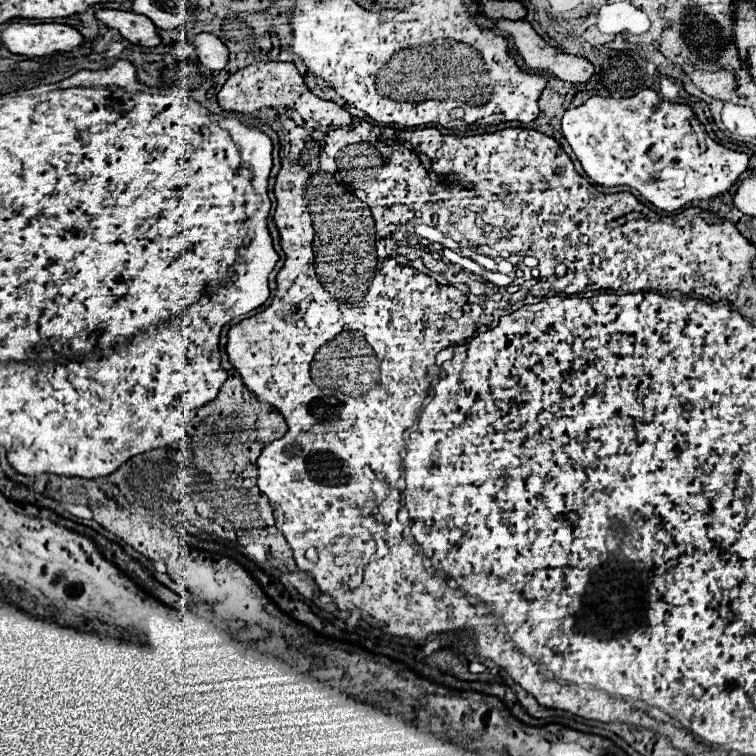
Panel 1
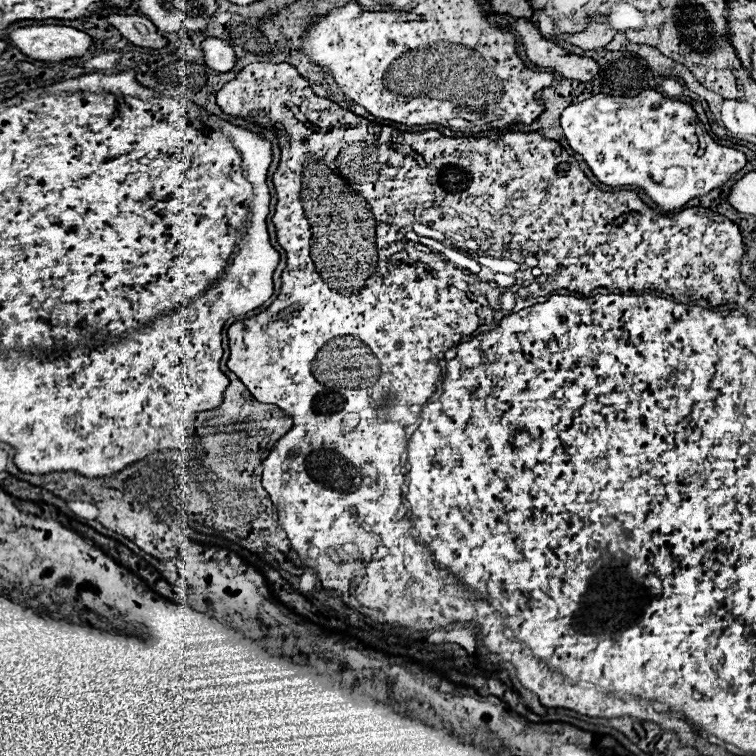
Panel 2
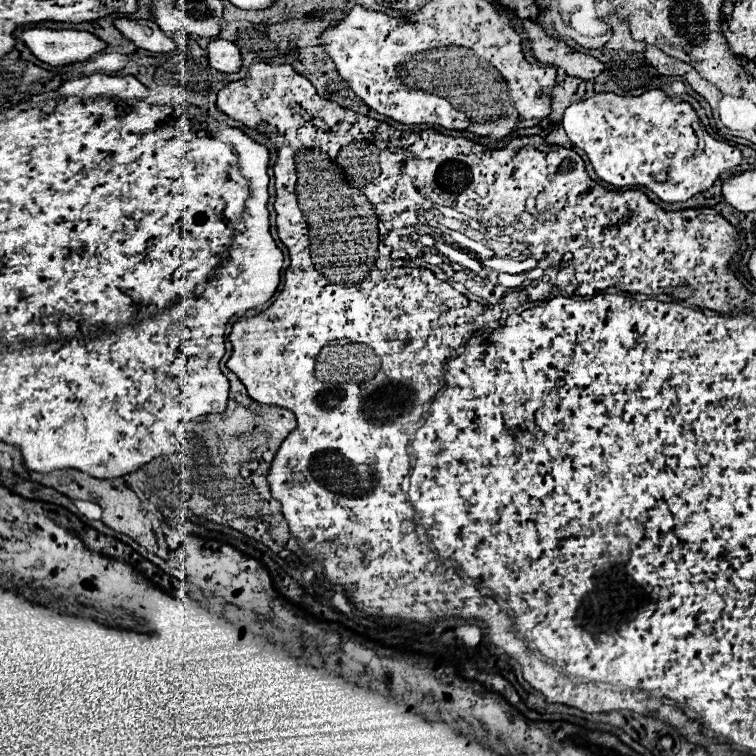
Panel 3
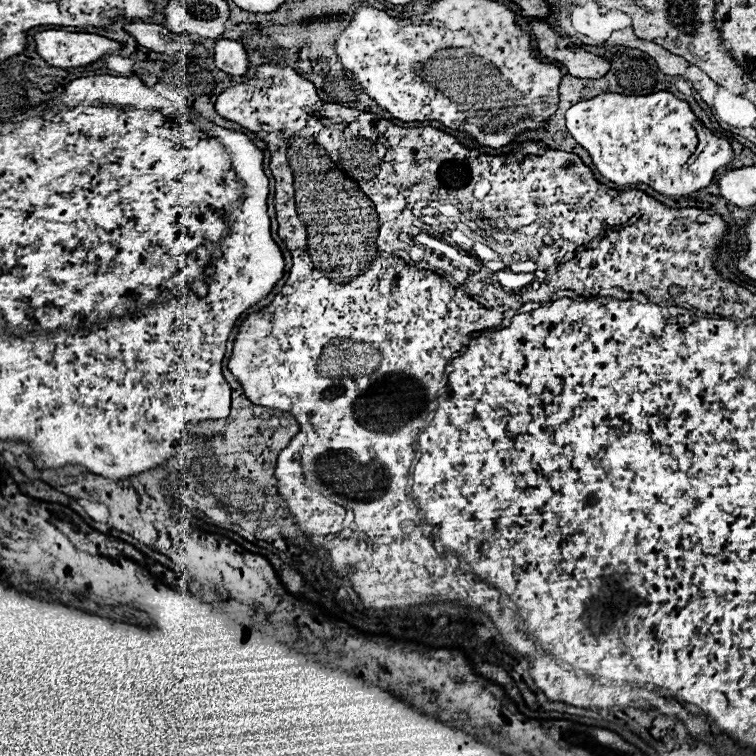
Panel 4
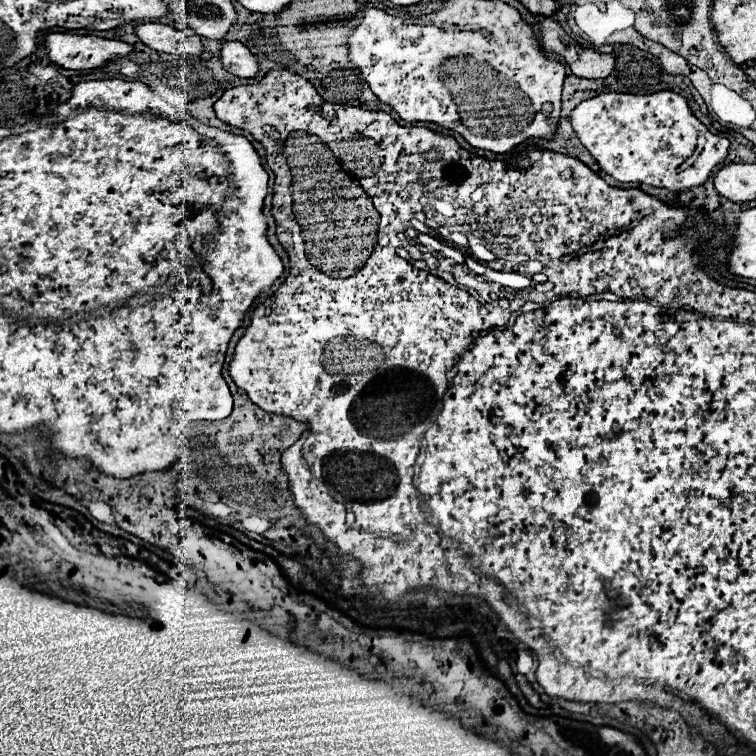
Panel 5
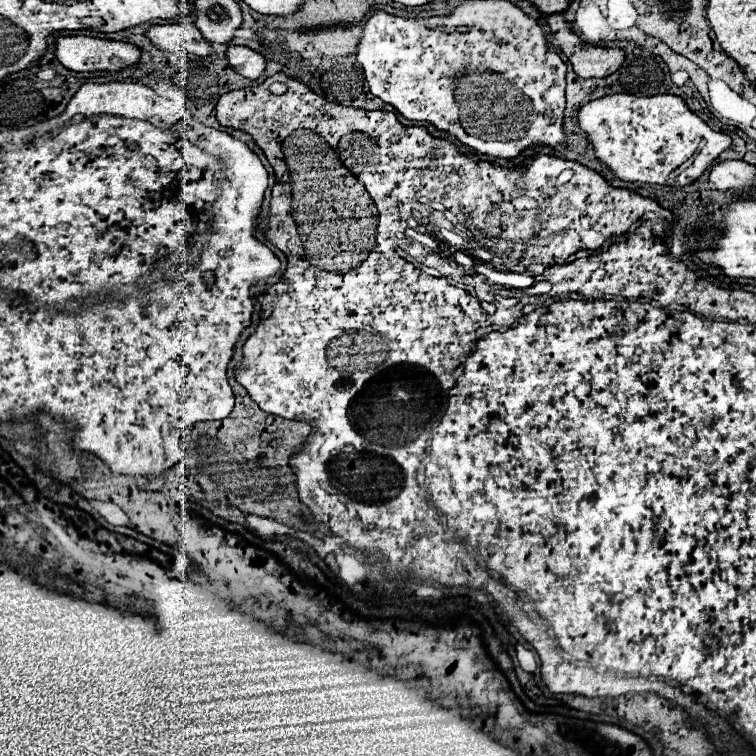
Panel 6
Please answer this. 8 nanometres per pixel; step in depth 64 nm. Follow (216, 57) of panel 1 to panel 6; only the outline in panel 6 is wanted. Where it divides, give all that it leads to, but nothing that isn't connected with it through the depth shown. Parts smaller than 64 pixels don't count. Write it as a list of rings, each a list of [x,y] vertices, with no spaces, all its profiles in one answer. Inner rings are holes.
[[[228,46],[226,60],[236,74],[250,78],[250,80],[256,80],[266,68],[264,58],[246,46]]]

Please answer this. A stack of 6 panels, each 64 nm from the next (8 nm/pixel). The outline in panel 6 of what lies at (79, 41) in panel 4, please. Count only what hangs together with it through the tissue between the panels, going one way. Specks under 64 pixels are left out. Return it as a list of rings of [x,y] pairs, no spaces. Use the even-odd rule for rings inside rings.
[[[56,36],[54,38],[56,60],[74,72],[96,70],[124,70],[134,66],[142,52],[128,42],[90,38],[90,36]]]

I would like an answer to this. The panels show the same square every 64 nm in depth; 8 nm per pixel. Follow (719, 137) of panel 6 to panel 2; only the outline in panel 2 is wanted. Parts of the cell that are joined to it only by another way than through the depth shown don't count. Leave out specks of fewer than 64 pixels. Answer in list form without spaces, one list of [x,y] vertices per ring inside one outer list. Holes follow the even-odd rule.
[[[644,90],[634,98],[596,94],[580,104],[568,106],[562,112],[560,120],[562,120],[562,130],[564,130],[572,150],[584,158],[584,162],[588,164],[588,168],[592,170],[592,174],[596,176],[596,180],[600,184],[638,186],[666,212],[684,206],[688,200],[692,200],[696,196],[706,196],[714,188],[722,188],[728,180],[734,178],[734,174],[738,174],[746,166],[744,152],[720,146],[708,134],[704,134],[706,150],[702,156],[698,156],[696,128],[700,128],[702,124],[696,118],[696,112],[692,110],[690,104],[664,98],[656,90]]]

